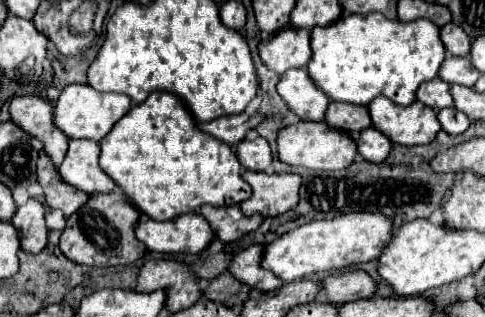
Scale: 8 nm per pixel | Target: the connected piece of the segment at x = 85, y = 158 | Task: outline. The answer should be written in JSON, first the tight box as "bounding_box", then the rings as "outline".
{"bounding_box":[58,140,116,194],"outline":[[[70,140],[66,158],[64,158],[62,166],[58,168],[60,178],[66,184],[70,184],[86,194],[112,192],[116,188],[116,184],[98,166],[98,152],[100,152],[98,142]]]}

